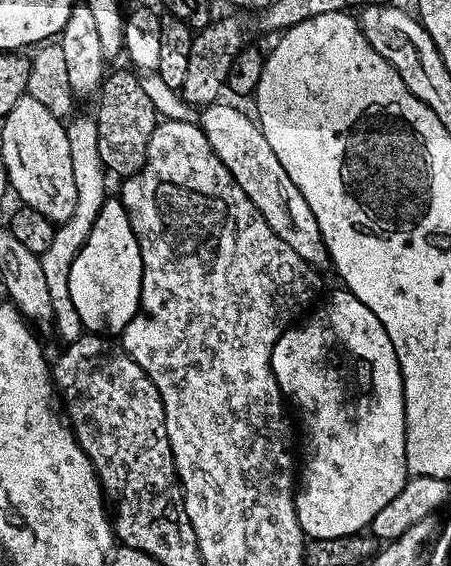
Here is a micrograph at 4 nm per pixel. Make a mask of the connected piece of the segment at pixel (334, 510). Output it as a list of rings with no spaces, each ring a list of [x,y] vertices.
[[[339,290],[296,325],[301,327],[285,330],[272,350],[272,372],[280,393],[304,414],[308,426],[308,468],[302,471],[308,488],[297,490],[295,496],[298,521],[309,540],[363,532],[374,521],[374,513],[386,509],[410,478],[408,416],[396,350],[386,329],[382,329],[382,321],[354,293]]]

